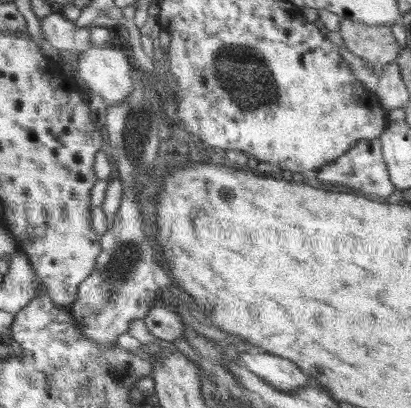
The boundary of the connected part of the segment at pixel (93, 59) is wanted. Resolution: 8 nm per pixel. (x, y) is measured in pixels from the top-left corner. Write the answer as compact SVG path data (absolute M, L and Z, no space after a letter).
M91 44L91 47L80 54L78 60L74 60L73 63L76 77L84 79L87 88L99 94L108 106L120 104L133 91L135 77L124 47L118 48L109 45L98 47Z

